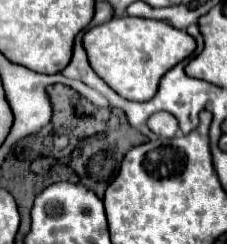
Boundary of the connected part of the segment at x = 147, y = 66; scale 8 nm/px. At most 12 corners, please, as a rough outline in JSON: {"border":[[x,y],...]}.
{"border":[[116,17],[84,47],[118,95],[150,101],[196,41],[164,21]]}

